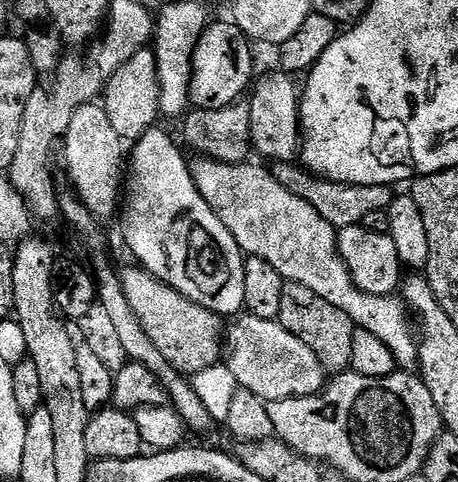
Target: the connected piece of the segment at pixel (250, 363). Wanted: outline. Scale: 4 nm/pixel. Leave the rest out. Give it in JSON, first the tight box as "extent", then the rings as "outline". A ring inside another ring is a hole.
{"extent":[226,314,326,401],"outline":[[[247,314],[233,319],[226,332],[226,363],[239,387],[266,401],[315,396],[323,393],[326,383],[324,367],[314,350],[294,338],[279,320],[263,320]]]}

